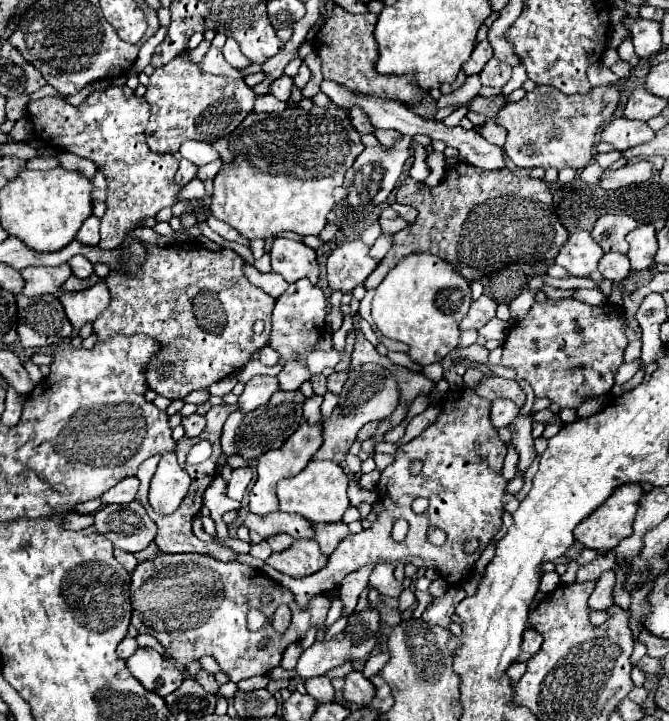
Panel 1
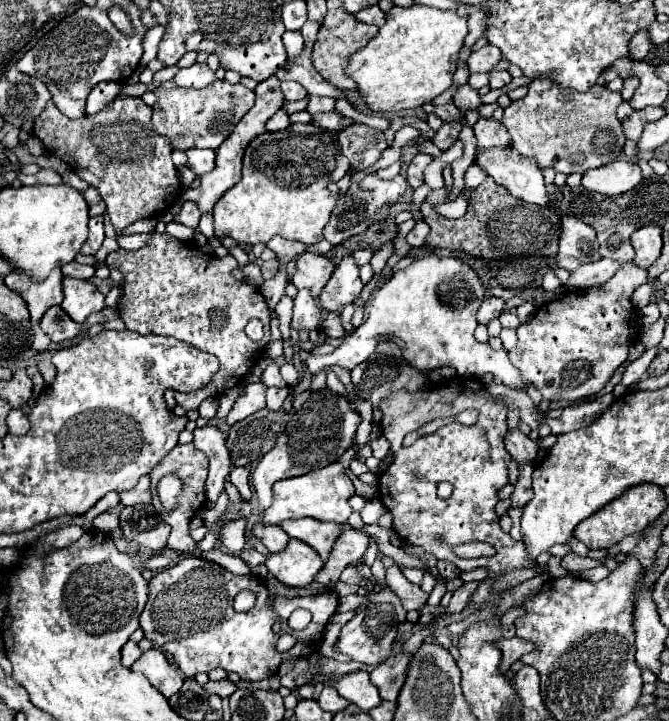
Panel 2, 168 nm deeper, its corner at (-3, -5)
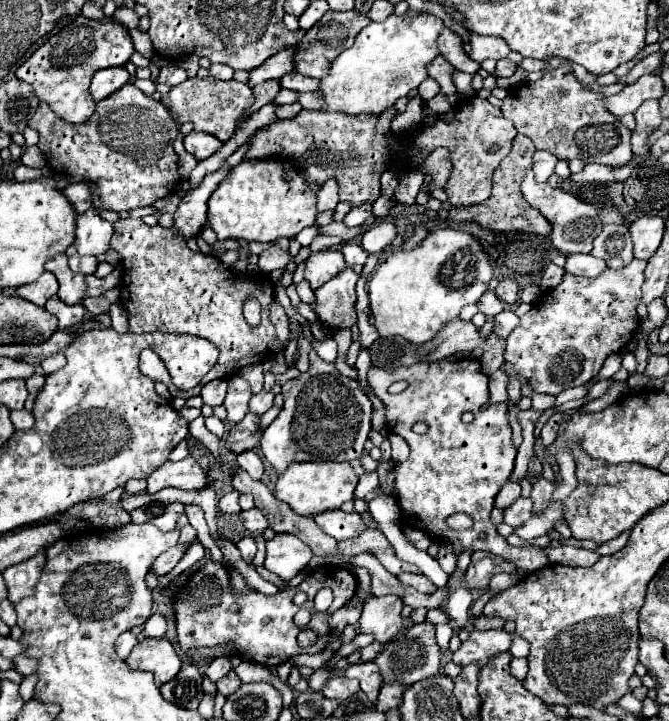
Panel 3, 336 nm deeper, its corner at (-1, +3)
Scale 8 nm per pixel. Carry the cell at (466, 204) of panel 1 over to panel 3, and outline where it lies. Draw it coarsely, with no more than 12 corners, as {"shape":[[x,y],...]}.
{"shape":[[524,134],[494,172],[490,198],[448,218],[496,232],[548,236],[548,220],[520,184],[534,142]]}

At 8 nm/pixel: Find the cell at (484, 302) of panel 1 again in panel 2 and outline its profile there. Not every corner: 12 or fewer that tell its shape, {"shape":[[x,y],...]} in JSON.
{"shape":[[484,298],[478,324],[488,324],[504,310],[500,298]]}

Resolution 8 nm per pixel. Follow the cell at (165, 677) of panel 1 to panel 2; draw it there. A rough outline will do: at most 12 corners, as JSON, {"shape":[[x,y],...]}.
{"shape":[[158,648],[132,664],[170,698],[182,688],[182,672]]}

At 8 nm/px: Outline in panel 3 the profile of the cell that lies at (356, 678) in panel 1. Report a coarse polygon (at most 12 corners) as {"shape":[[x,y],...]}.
{"shape":[[374,662],[350,664],[344,672],[360,682],[376,704],[382,676]]}

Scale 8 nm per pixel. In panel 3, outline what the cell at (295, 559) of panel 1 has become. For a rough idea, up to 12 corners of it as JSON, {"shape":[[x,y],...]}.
{"shape":[[294,534],[266,542],[264,568],[292,580],[312,558]]}

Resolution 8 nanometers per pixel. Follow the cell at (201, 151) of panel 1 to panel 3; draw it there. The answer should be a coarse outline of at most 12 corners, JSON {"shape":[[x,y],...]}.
{"shape":[[190,132],[184,146],[198,160],[212,156],[222,142],[206,132]]}

